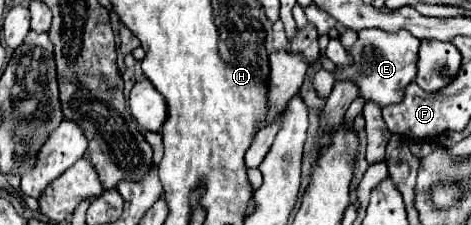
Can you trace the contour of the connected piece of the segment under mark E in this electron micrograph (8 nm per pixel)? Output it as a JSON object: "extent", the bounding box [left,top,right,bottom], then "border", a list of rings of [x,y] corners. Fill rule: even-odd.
{"extent":[335,30,419,108],"border":[[[361,30],[359,40],[349,50],[355,58],[355,64],[343,72],[335,72],[335,80],[351,78],[359,84],[359,96],[365,100],[377,102],[381,108],[393,102],[399,102],[405,94],[405,86],[415,78],[419,40],[409,34],[409,30],[385,32],[385,30]]]}

